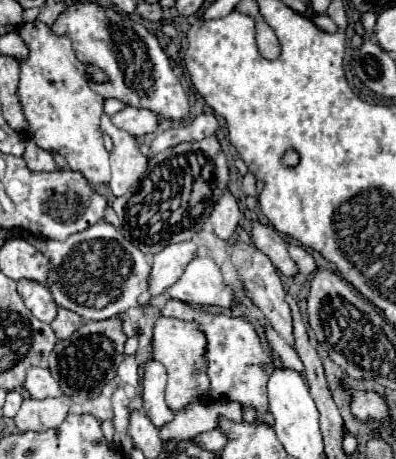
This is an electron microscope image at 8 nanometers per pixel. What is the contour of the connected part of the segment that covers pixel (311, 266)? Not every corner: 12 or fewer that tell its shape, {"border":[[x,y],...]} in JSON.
{"border":[[289,245],[289,255],[299,273],[317,269],[313,257],[299,245]]}

